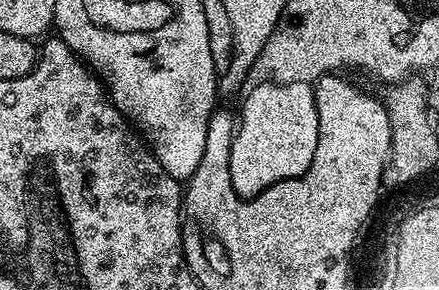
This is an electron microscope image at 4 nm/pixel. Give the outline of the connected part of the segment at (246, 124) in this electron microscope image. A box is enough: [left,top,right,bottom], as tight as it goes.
[228,82,319,200]

